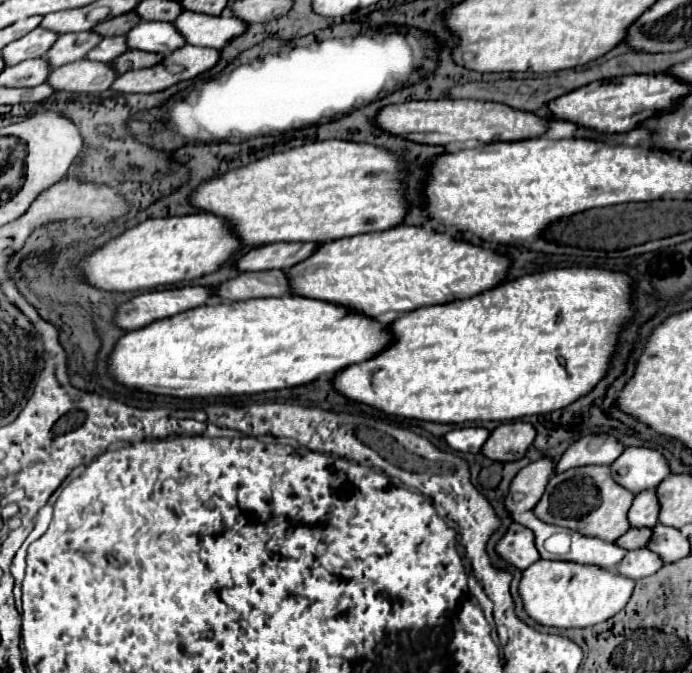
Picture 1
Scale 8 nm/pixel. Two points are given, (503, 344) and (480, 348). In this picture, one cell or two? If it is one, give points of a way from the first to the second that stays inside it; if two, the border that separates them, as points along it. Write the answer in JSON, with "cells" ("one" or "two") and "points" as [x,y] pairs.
{"cells":"one","points":[[491,347]]}

